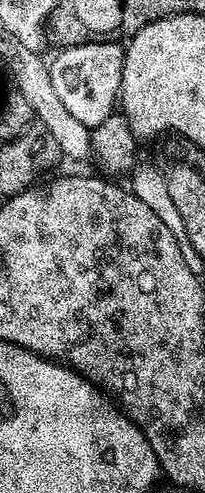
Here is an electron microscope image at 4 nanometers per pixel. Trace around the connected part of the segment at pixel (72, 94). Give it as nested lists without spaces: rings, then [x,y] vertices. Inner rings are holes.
[[[104,40],[101,42],[83,42],[79,46],[64,46],[58,51],[57,54],[59,55],[55,59],[50,59],[51,83],[57,92],[57,97],[61,100],[61,104],[65,104],[69,116],[81,120],[81,124],[93,128],[97,124],[101,124],[101,120],[105,120],[116,109],[124,52],[124,47],[118,46],[117,43],[118,41],[115,40]]]

